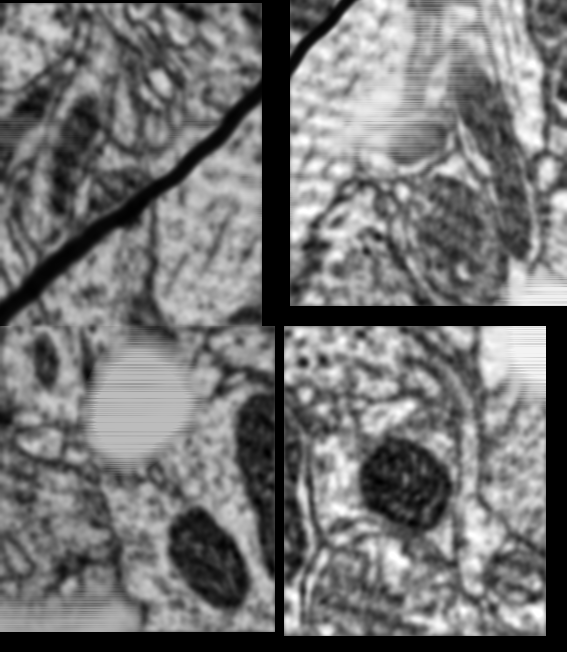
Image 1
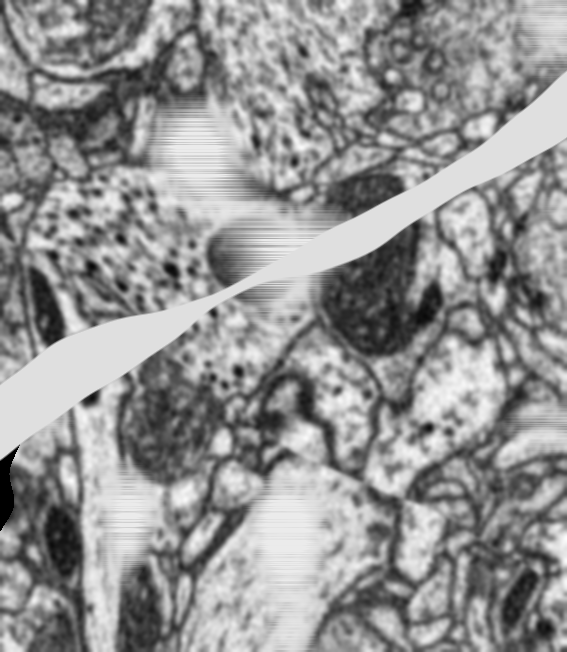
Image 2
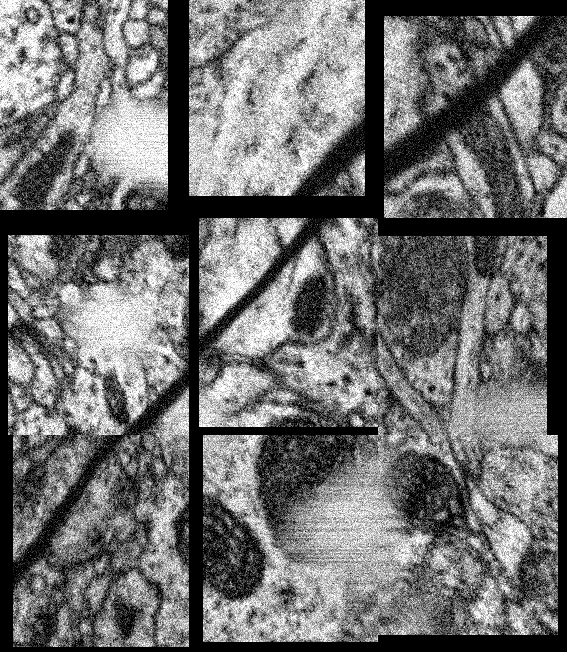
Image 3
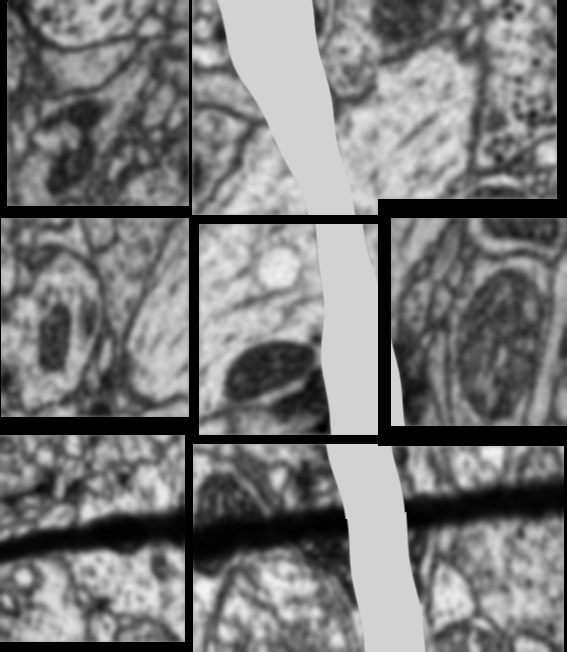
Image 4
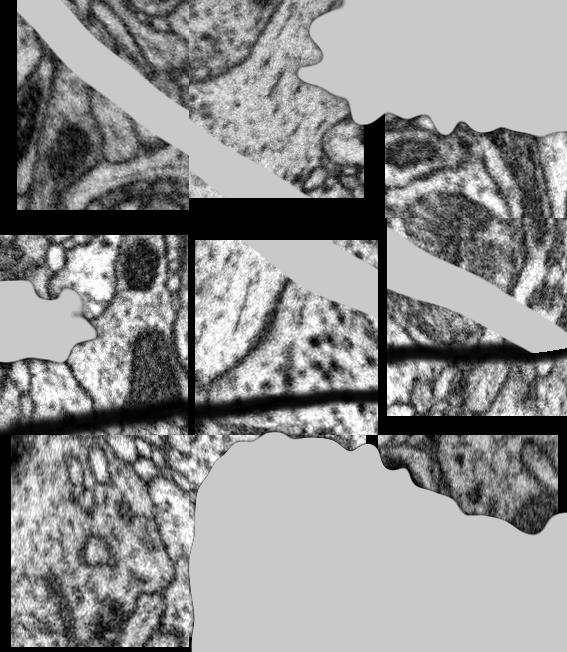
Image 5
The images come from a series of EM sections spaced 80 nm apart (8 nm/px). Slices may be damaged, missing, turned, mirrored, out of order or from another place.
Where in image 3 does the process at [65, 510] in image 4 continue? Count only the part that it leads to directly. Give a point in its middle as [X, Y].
[128, 556]

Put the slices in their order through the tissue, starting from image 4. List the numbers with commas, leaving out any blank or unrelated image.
4, 3, 1, 5, 2

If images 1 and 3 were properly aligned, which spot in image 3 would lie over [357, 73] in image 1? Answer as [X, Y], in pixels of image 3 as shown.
[353, 72]

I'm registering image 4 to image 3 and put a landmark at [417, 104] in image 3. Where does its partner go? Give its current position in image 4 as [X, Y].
[491, 117]

